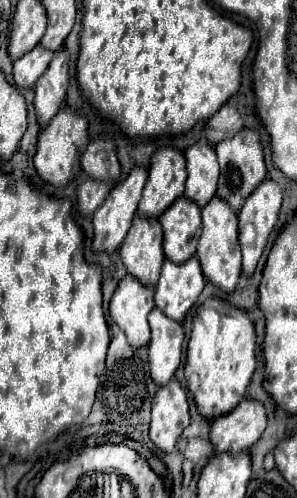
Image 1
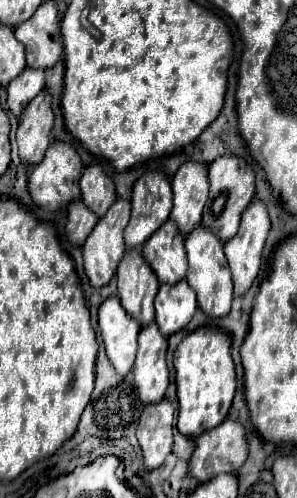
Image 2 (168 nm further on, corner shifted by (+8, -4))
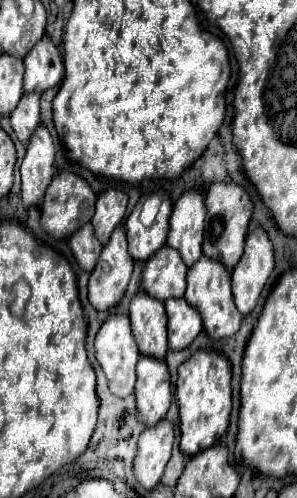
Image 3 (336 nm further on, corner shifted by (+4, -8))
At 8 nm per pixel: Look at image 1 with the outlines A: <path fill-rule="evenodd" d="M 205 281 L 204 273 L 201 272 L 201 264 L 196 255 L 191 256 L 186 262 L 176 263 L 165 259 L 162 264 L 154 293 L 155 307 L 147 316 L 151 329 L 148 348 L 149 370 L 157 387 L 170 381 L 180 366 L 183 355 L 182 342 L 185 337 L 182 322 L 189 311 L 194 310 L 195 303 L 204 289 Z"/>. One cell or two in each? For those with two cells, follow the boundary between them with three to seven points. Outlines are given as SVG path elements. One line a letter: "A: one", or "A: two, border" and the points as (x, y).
A: two, border (154, 307), (157, 307), (171, 319), (181, 323)

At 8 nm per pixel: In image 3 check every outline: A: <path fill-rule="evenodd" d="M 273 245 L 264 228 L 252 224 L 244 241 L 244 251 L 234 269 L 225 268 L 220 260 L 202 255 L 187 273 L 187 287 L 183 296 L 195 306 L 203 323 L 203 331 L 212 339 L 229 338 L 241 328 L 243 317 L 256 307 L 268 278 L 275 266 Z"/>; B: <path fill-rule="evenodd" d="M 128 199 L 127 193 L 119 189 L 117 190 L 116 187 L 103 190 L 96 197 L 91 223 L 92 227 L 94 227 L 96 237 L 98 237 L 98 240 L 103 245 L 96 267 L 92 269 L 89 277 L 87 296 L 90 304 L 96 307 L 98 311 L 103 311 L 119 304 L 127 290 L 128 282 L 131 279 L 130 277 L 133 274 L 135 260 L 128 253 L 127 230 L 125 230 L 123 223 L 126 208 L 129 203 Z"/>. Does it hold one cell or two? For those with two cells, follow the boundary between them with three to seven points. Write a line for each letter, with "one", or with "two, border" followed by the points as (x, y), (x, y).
A: two, border (231, 269), (231, 294), (235, 307), (243, 316)
B: two, border (123, 224), (118, 224), (104, 243)

